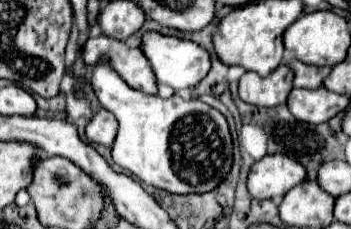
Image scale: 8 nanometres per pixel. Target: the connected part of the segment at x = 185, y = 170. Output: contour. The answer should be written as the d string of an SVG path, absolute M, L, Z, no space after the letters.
M108 57L92 67L90 79L100 105L112 111L120 123L118 137L112 145L112 159L138 181L176 195L208 193L232 169L232 135L226 117L200 99L184 101L174 95L162 99L158 95L140 93L124 83L124 79L108 65Z

